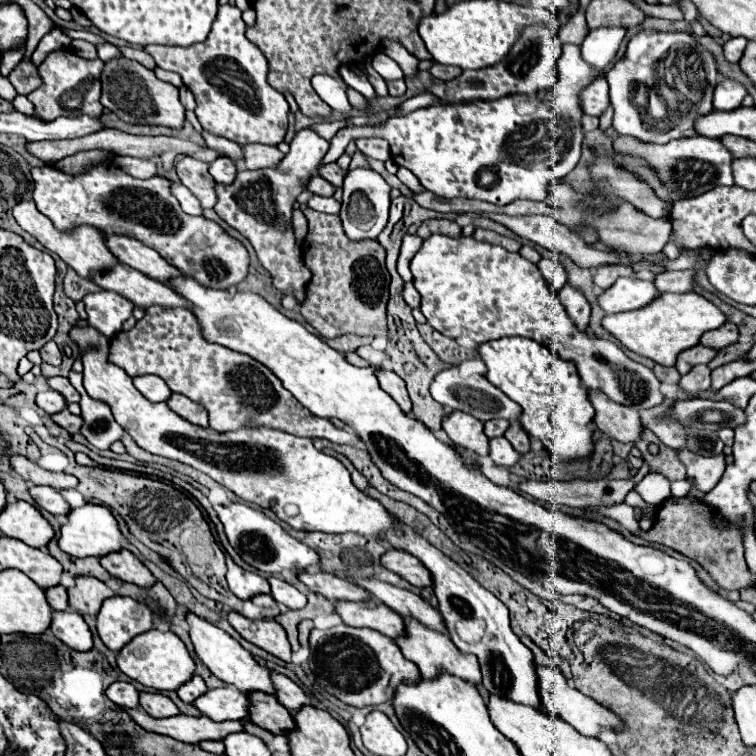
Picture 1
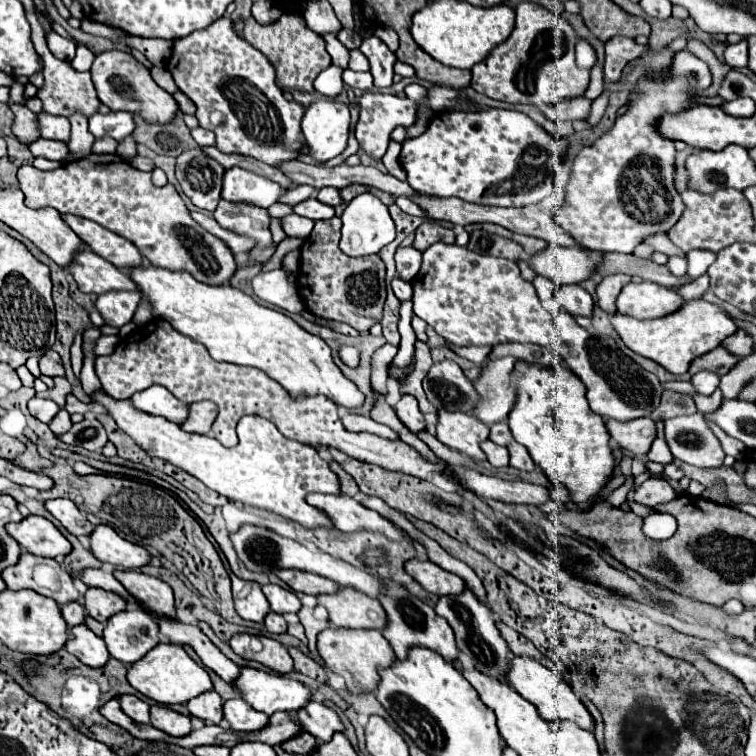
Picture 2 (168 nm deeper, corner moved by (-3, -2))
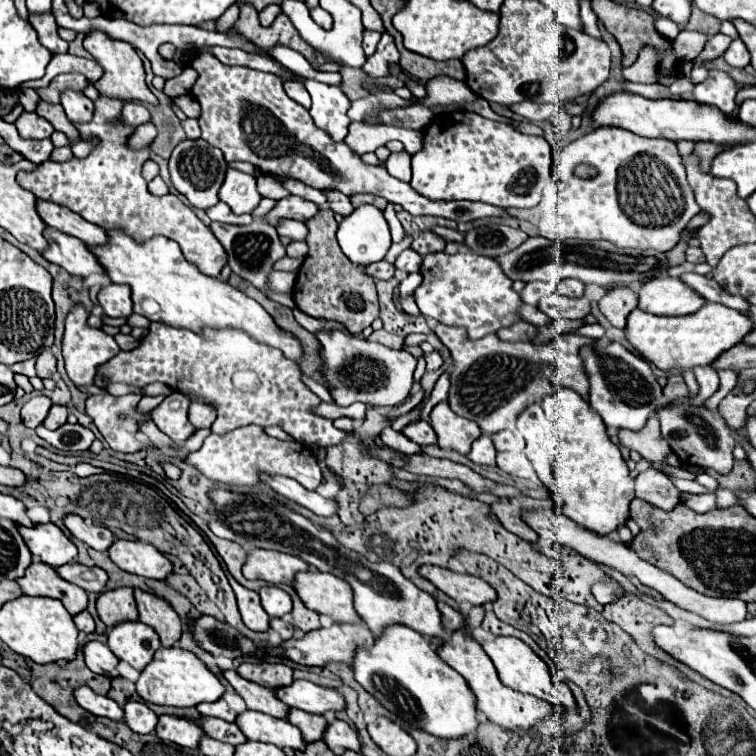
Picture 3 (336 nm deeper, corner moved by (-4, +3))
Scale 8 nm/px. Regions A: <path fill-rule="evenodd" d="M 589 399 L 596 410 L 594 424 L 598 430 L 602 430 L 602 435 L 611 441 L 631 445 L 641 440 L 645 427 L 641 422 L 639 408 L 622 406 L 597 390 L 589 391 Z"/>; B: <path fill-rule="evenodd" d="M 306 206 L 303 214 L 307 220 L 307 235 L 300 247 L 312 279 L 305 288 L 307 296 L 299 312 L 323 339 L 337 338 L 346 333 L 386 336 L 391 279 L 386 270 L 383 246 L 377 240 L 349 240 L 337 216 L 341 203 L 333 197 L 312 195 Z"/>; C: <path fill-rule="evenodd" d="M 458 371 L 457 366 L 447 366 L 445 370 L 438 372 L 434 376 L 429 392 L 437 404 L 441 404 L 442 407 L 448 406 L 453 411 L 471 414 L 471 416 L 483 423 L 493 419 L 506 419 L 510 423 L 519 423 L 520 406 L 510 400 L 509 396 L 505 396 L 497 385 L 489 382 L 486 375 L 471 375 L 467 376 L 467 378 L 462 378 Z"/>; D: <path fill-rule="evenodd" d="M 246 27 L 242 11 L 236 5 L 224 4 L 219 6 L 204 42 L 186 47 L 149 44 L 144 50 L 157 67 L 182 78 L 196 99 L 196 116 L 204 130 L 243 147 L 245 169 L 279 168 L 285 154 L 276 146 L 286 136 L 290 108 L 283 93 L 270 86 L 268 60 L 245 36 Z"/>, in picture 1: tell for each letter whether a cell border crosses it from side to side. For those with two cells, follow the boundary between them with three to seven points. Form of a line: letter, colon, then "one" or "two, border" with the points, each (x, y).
A: one
B: two, border (307, 208), (310, 207), (336, 215)
C: one
D: two, border (243, 147), (247, 143), (266, 143), (275, 147)

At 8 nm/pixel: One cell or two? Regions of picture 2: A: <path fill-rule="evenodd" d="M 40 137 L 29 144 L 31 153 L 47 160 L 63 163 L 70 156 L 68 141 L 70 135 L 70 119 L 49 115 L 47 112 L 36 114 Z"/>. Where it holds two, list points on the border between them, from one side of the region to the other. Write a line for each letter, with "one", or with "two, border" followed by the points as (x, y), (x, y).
A: two, border (40, 137), (60, 139), (67, 143)

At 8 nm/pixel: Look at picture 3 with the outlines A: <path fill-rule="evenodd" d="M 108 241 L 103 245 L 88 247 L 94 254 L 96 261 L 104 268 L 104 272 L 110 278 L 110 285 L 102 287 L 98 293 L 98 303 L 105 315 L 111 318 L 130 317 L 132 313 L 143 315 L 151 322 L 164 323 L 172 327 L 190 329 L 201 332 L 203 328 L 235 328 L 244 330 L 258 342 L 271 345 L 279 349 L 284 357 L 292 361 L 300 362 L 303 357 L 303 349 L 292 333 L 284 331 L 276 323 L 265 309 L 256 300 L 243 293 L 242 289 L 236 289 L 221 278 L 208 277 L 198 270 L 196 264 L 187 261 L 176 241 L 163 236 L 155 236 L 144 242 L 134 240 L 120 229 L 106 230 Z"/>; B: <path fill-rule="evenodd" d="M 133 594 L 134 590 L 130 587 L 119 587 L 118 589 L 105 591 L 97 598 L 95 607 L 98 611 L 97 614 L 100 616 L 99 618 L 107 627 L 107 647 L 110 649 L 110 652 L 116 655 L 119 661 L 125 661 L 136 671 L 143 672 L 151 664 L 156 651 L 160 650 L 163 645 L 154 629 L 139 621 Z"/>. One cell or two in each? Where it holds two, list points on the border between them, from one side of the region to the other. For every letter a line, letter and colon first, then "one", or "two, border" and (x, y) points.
A: two, border (111, 283), (124, 283), (127, 286), (130, 291), (133, 312)
B: two, border (138, 621), (125, 621), (115, 624), (108, 631)

